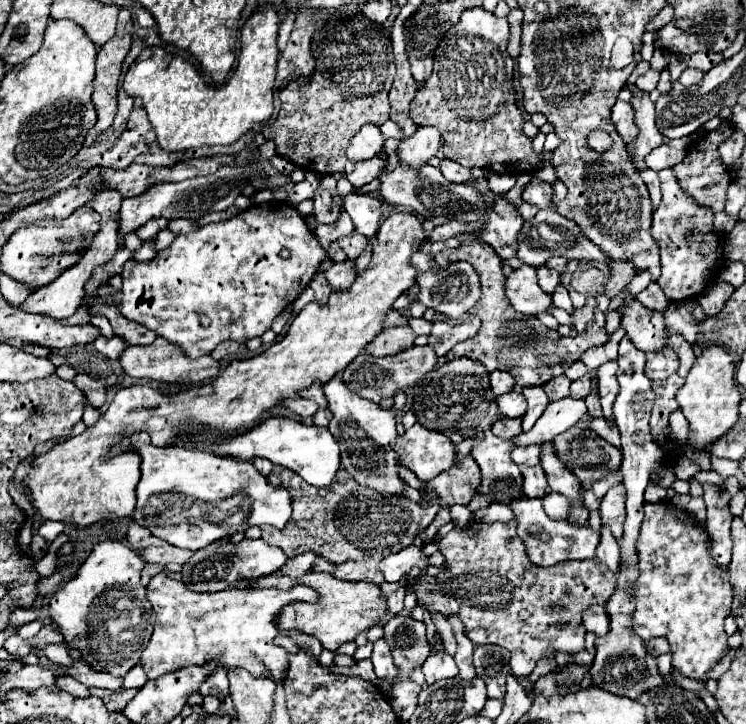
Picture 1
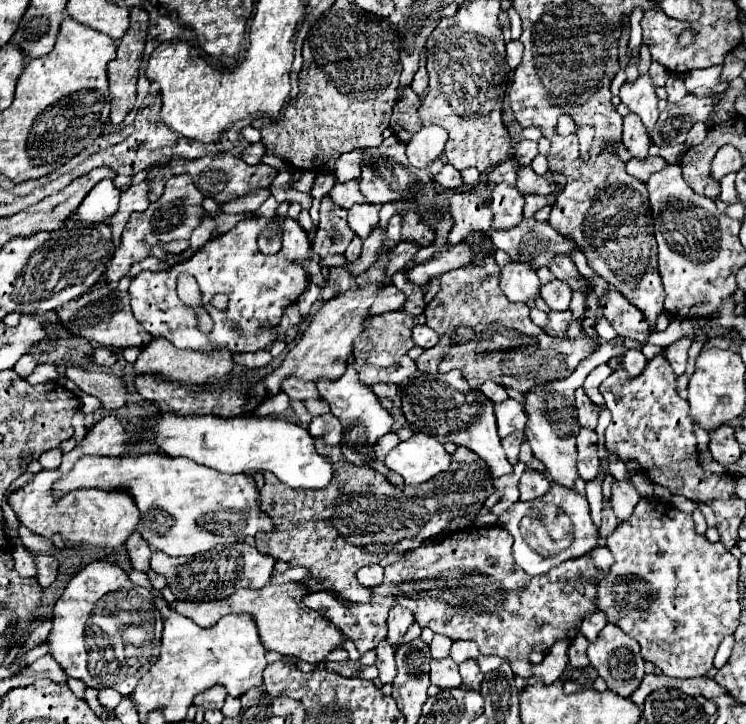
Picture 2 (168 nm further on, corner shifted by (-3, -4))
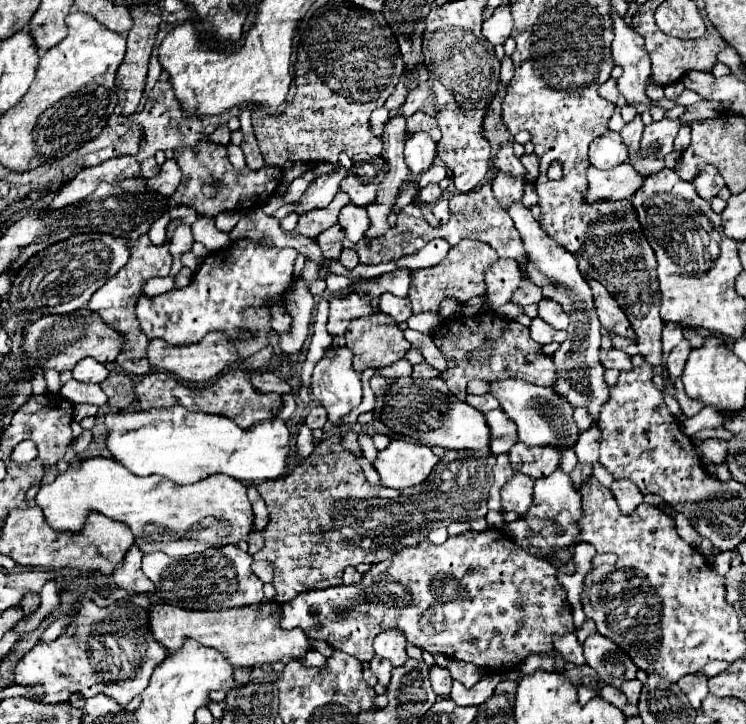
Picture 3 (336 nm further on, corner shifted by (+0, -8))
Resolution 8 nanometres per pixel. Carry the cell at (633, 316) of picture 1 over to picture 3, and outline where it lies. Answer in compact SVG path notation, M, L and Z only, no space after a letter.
M587 278L591 290L593 290L593 298L595 298L595 308L597 308L597 316L603 324L605 330L609 330L611 334L635 340L635 332L631 330L631 324L627 320L627 316L623 314L623 310L619 308L619 304L615 302L615 298L595 280Z

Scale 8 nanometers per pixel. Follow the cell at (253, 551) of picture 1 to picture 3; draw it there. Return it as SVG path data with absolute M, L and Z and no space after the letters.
M239 546L213 548L191 558L171 558L163 552L143 554L143 572L155 584L163 604L187 610L219 610L263 602L263 582L251 570L251 556Z

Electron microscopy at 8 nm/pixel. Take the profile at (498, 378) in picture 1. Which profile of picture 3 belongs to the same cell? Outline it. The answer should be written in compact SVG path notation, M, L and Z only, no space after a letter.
M467 394L465 402L471 404L473 408L481 410L481 412L489 412L489 410L493 410L493 408L499 408L499 402L497 402L497 398L495 398L493 394L481 394L481 396Z

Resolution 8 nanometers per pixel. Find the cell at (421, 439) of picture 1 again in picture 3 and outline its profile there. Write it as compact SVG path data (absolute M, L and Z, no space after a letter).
M393 440L389 448L379 452L373 466L379 472L383 486L409 488L421 484L437 462L439 458L431 452L429 446L407 440Z

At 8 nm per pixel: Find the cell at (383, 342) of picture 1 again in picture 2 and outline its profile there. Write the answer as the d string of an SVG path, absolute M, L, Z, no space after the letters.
M402 310L372 316L364 332L354 340L356 362L360 366L392 366L414 346L412 328L412 316Z

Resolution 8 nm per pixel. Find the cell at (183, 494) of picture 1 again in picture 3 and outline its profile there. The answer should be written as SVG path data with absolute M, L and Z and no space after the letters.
M87 458L81 468L67 468L55 482L39 488L35 502L41 506L51 528L77 532L91 510L125 522L141 552L165 552L173 558L199 554L223 544L249 540L253 532L253 510L245 484L223 474L211 474L203 482L179 486L163 476L135 476L113 458Z

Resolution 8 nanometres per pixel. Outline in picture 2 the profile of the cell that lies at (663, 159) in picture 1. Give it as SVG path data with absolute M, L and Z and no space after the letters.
M650 156L650 158L646 158L646 160L630 158L630 160L626 162L626 172L628 172L630 176L634 176L636 180L640 180L640 182L646 184L652 174L656 174L658 170L662 170L662 166L666 166L666 162L664 162L662 158L654 158L654 156Z

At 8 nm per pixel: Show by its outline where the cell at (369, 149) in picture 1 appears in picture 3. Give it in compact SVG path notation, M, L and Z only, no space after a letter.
M339 168L339 170L333 170L329 174L319 176L317 180L313 180L311 186L307 188L307 192L301 196L295 212L305 214L313 208L325 208L335 198L335 194L339 192L339 182L345 176L347 176L347 168Z

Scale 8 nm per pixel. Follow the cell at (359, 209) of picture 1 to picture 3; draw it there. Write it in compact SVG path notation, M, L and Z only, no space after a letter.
M347 204L339 214L339 226L345 230L345 236L353 244L357 244L365 236L365 230L369 226L369 216L367 216L365 208L355 206L355 204Z

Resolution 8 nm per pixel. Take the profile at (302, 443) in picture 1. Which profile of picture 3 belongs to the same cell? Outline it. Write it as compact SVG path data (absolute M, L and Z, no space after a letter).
M183 406L171 408L155 408L141 412L109 412L105 414L107 424L107 448L117 462L121 462L127 470L137 476L165 476L177 484L191 484L203 480L211 474L227 474L241 482L261 482L281 478L289 460L289 432L281 418L271 418L255 424L249 430L241 430L231 418L223 418L219 414L205 412L187 412Z

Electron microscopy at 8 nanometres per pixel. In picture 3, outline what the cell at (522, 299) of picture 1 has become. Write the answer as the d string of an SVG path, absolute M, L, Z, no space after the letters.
M499 258L487 272L485 272L485 284L487 284L487 300L493 310L499 306L511 302L513 292L521 286L523 274L515 260L511 258Z

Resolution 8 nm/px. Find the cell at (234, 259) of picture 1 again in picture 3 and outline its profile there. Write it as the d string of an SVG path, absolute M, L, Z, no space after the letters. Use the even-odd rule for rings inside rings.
M239 238L239 240L231 242L229 246L217 250L217 252L211 252L207 258L203 258L201 266L197 268L197 272L193 274L191 282L185 288L173 288L159 296L141 296L135 306L139 326L149 340L163 338L169 344L193 344L193 342L199 342L209 332L225 332L233 340L241 358L253 356L255 352L259 352L261 348L265 348L269 344L269 336L273 334L271 308L283 304L283 296L285 296L287 288L293 284L293 264L295 264L297 256L299 256L299 252L295 248L273 250L273 248L263 248L263 246L255 244L249 238ZM239 328L257 332L257 340L251 346L241 344L237 340Z

